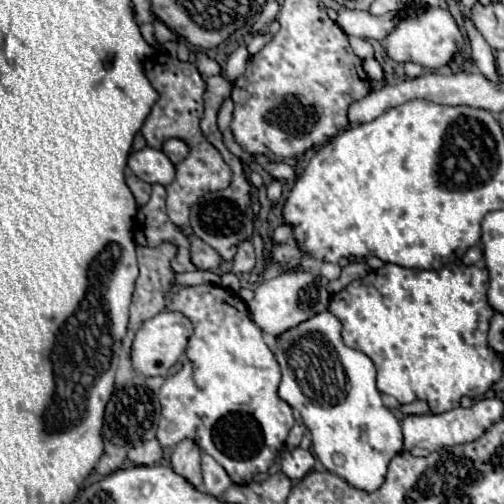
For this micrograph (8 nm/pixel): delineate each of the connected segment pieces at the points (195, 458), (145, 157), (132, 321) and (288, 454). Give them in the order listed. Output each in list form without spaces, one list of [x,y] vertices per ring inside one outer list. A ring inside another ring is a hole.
[[[181,441],[171,453],[171,469],[183,475],[197,489],[203,483],[199,461],[201,461],[201,449],[197,449],[193,441]]]
[[[145,147],[141,151],[131,151],[129,155],[129,167],[131,171],[147,181],[147,183],[159,183],[159,185],[169,185],[175,177],[175,167],[167,159],[167,155],[159,149]]]
[[[161,243],[159,247],[137,247],[139,279],[135,283],[135,293],[133,293],[133,301],[131,301],[131,315],[129,315],[129,327],[127,327],[129,339],[137,333],[137,329],[147,319],[151,319],[163,311],[165,291],[173,285],[173,271],[169,267],[169,261],[173,257],[175,257],[175,245],[173,243]]]
[[[301,447],[281,453],[281,471],[293,481],[303,479],[309,473],[309,469],[313,469],[313,463],[313,455]]]

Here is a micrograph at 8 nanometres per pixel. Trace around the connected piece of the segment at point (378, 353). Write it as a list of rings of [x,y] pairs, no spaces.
[[[387,263],[385,267],[377,269],[377,271],[371,271],[367,273],[367,277],[363,279],[357,279],[353,281],[351,285],[347,285],[345,289],[341,289],[339,293],[335,293],[331,297],[331,305],[329,305],[329,311],[343,323],[343,341],[357,349],[357,351],[363,351],[367,357],[371,357],[371,361],[375,363],[377,367],[377,389],[381,393],[387,393],[387,395],[393,395],[401,405],[407,405],[415,399],[425,399],[431,407],[431,413],[445,413],[449,409],[455,409],[459,407],[459,399],[463,395],[475,399],[479,395],[483,395],[495,381],[501,379],[501,373],[503,373],[503,361],[489,349],[487,345],[487,331],[489,331],[489,319],[493,317],[493,309],[491,305],[487,303],[487,289],[489,289],[489,275],[487,275],[487,269],[481,269],[481,267],[467,267],[467,265],[455,265],[455,271],[451,269],[441,269],[441,271],[419,271],[419,269],[405,269],[405,267],[399,267],[399,265],[391,265]]]

